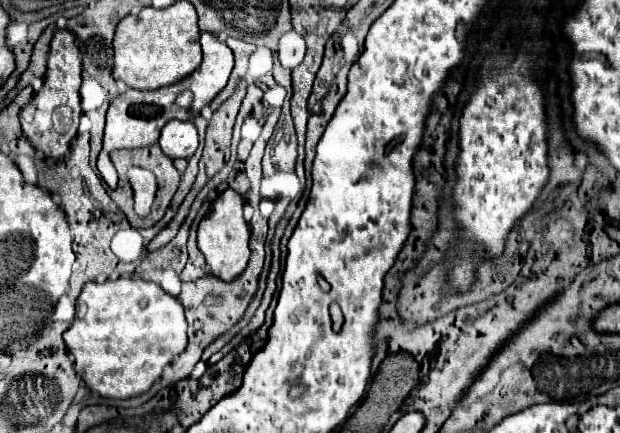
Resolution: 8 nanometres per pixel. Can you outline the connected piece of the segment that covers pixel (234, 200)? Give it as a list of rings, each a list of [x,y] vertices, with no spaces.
[[[233,189],[223,191],[211,205],[211,211],[201,219],[197,243],[211,267],[211,273],[223,281],[233,281],[243,273],[249,261],[249,225],[243,219],[243,197]]]

